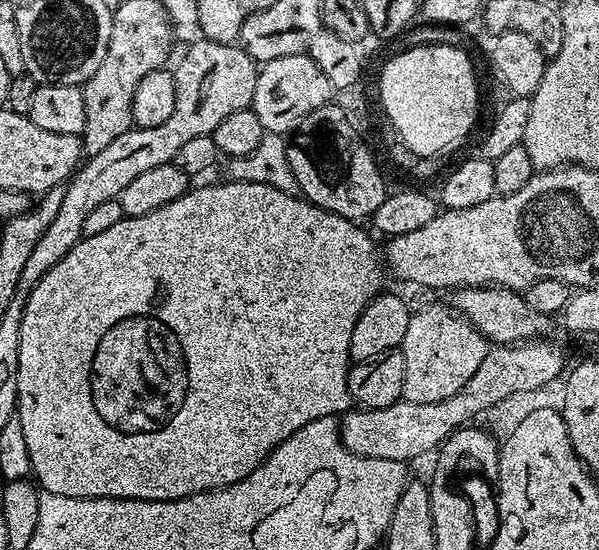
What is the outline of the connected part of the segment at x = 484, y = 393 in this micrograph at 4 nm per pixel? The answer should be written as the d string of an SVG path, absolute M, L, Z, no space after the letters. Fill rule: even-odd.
M548 341L493 346L486 353L482 365L474 369L474 377L470 377L470 381L466 381L466 385L454 393L454 397L430 404L401 401L373 411L349 409L343 412L339 420L340 440L350 455L407 464L408 459L416 459L419 455L434 450L439 443L446 442L452 434L455 436L465 426L463 423L467 419L498 406L503 399L520 395L523 391L536 391L539 387L554 382L556 378L559 380L565 370L564 355L554 344L544 342Z

